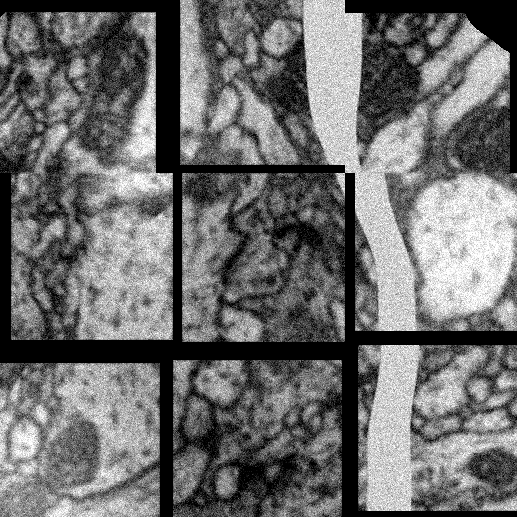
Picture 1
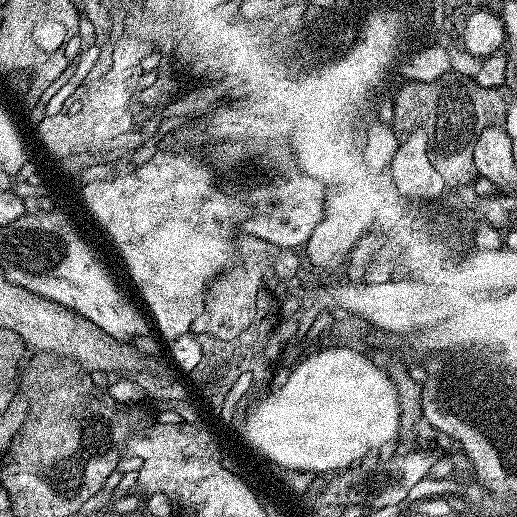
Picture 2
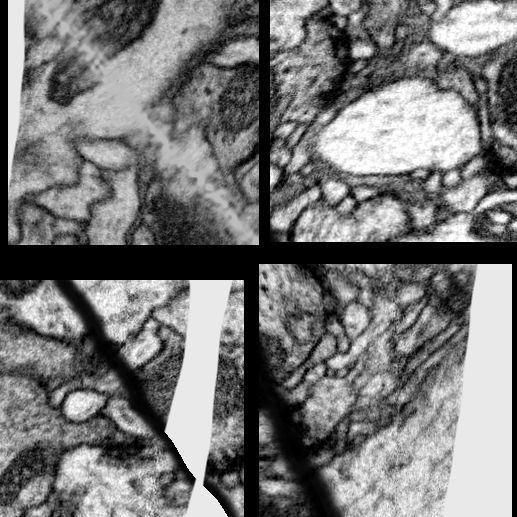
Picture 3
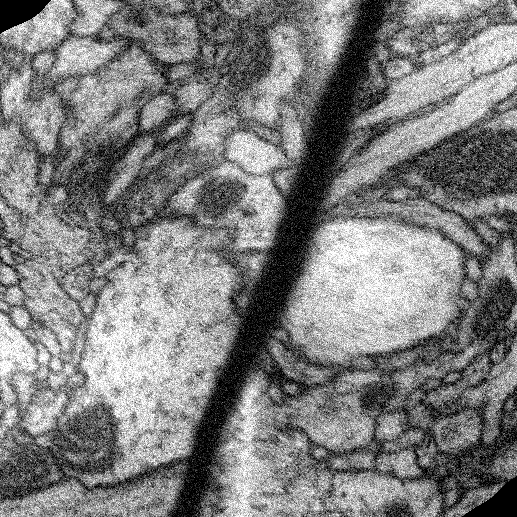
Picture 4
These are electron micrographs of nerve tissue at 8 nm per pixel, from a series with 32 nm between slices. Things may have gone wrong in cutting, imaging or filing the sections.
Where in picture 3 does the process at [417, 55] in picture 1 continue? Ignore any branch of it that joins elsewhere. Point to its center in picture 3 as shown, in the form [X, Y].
[253, 215]

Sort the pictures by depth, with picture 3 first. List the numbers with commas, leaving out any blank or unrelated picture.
3, 1, 2, 4

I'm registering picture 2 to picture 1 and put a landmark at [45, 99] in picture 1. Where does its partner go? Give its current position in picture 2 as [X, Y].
[268, 5]

